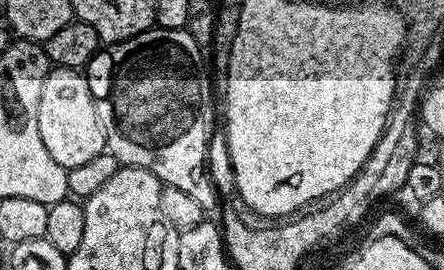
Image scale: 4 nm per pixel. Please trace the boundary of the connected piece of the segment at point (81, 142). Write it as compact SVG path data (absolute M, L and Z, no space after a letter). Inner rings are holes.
M54 67L47 71L40 89L40 113L36 113L44 149L52 153L52 161L56 161L56 165L67 169L88 165L88 161L100 157L107 150L108 127L105 122L102 124L98 103L90 92L89 81L82 74L81 70L73 67Z

